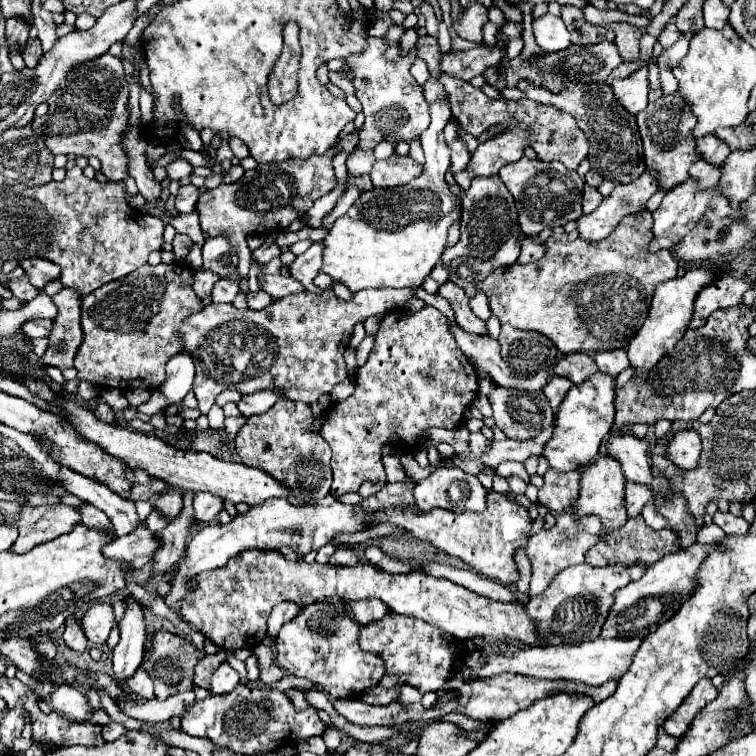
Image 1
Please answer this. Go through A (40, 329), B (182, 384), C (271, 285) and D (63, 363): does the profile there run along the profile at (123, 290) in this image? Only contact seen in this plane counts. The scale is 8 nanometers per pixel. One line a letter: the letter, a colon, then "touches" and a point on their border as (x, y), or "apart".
A: apart
B: touches (165, 367)
C: apart
D: touches (82, 336)

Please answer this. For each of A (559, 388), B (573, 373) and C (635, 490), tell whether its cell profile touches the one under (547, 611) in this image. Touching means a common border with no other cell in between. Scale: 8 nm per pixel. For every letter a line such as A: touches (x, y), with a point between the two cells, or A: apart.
A: apart
B: apart
C: apart

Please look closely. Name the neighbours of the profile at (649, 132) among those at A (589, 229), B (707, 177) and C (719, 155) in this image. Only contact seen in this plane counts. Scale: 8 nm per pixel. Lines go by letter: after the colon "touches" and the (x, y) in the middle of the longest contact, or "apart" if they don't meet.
A: touches (654, 178)
B: touches (690, 167)
C: touches (695, 150)

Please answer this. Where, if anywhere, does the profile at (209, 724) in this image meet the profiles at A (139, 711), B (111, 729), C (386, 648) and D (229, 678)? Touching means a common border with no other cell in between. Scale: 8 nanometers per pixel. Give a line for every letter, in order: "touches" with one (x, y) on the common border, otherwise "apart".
A: touches (185, 708)
B: apart
C: apart
D: touches (228, 691)

